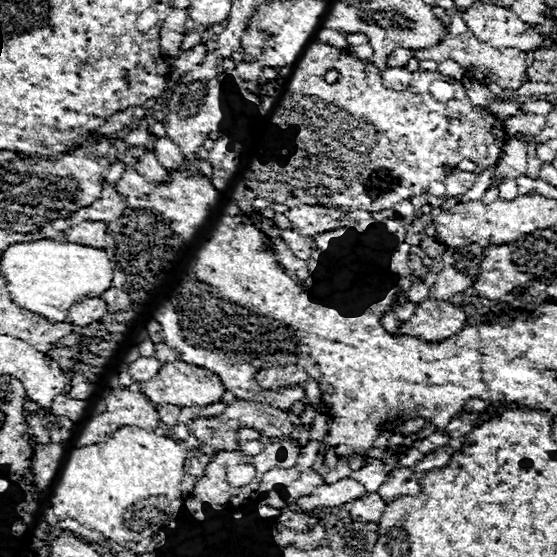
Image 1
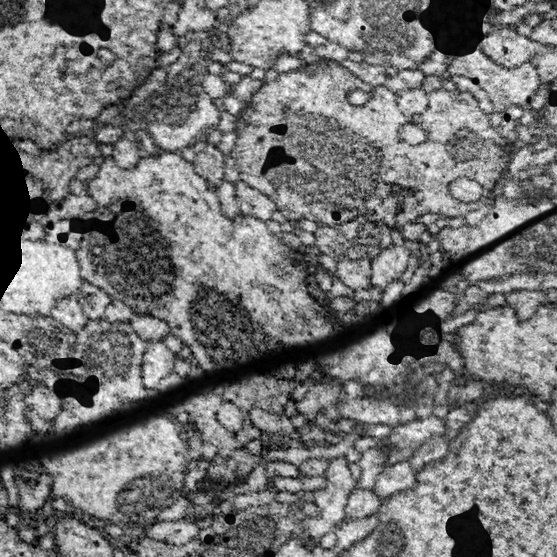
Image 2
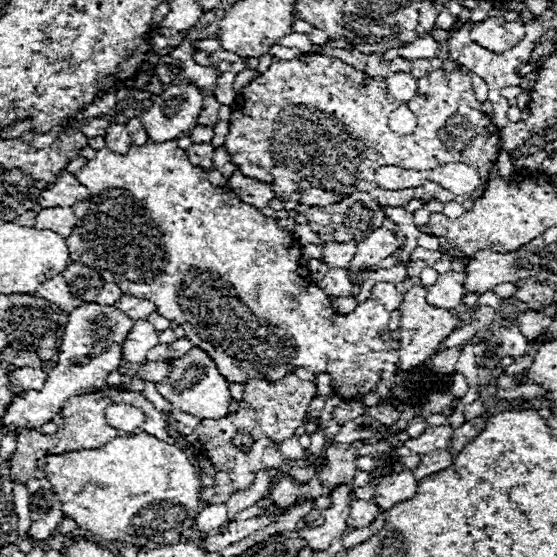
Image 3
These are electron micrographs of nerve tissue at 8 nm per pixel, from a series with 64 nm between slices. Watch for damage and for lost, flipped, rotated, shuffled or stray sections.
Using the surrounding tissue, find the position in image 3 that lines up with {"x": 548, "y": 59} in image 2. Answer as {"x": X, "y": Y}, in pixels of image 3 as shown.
{"x": 539, "y": 42}

